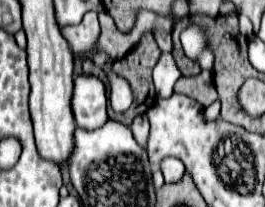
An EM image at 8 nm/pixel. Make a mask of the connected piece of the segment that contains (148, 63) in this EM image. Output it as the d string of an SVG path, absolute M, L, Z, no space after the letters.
M146 32L140 38L140 42L124 58L114 60L112 72L122 76L124 80L128 80L132 94L134 94L134 102L132 102L130 110L124 114L116 114L110 110L108 114L112 120L116 120L124 126L130 126L138 114L144 114L148 110L148 106L154 104L156 90L152 84L152 68L154 68L158 56L160 56L160 50L154 42L154 36L152 36L152 32Z

